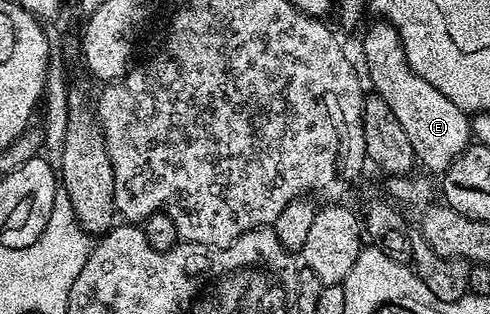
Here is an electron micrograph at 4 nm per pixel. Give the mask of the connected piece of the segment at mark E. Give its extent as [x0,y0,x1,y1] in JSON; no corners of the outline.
[361,23,471,174]

